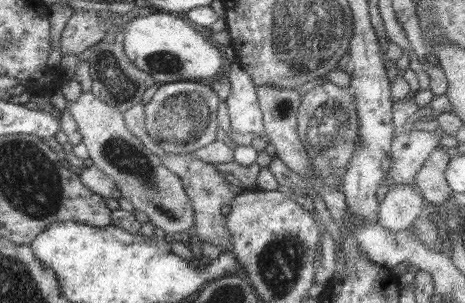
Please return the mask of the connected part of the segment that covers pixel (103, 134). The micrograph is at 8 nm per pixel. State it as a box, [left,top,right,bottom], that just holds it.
[65,91,195,234]

